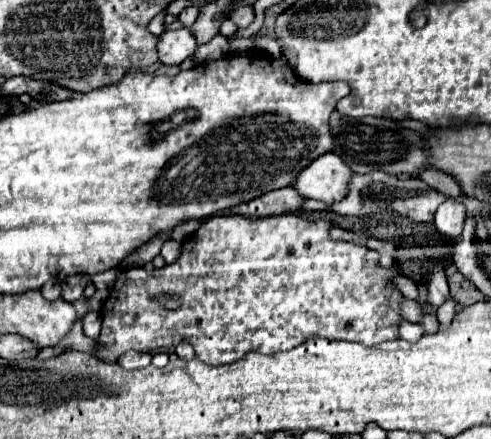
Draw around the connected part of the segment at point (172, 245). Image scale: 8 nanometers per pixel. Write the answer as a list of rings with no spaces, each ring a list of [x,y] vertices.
[[[166,240],[166,242],[164,242],[160,254],[162,254],[162,258],[166,260],[166,264],[172,264],[172,262],[180,256],[180,246],[182,246],[182,244],[178,244],[176,240]]]

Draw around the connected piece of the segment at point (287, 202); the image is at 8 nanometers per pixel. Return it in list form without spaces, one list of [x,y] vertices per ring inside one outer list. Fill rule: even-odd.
[[[280,188],[272,190],[260,198],[254,198],[250,202],[244,202],[232,212],[248,216],[248,218],[262,218],[262,216],[278,216],[278,214],[296,214],[302,210],[304,198],[298,194],[296,188]]]

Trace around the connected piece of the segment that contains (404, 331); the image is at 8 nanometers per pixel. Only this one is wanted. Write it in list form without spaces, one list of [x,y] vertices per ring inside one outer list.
[[[402,322],[400,324],[400,338],[416,342],[424,336],[424,328],[420,324],[412,324],[412,322]]]

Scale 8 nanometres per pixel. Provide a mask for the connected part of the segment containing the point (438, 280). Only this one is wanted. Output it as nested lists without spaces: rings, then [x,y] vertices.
[[[438,262],[428,278],[428,304],[438,308],[442,306],[446,300],[450,298],[450,290],[448,290],[448,282],[446,282],[446,274],[444,274],[444,266],[442,262]]]

